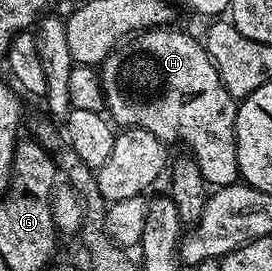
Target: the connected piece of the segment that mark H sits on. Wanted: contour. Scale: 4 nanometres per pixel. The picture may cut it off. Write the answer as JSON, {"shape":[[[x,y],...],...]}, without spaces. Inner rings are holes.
{"shape":[[[174,28],[142,30],[113,47],[111,53],[100,63],[101,87],[105,93],[105,110],[108,117],[118,127],[146,129],[161,143],[182,142],[188,153],[199,164],[199,172],[210,187],[231,186],[238,181],[241,169],[237,163],[237,123],[238,99],[223,88],[219,72],[205,51],[204,45],[189,34]]]}

